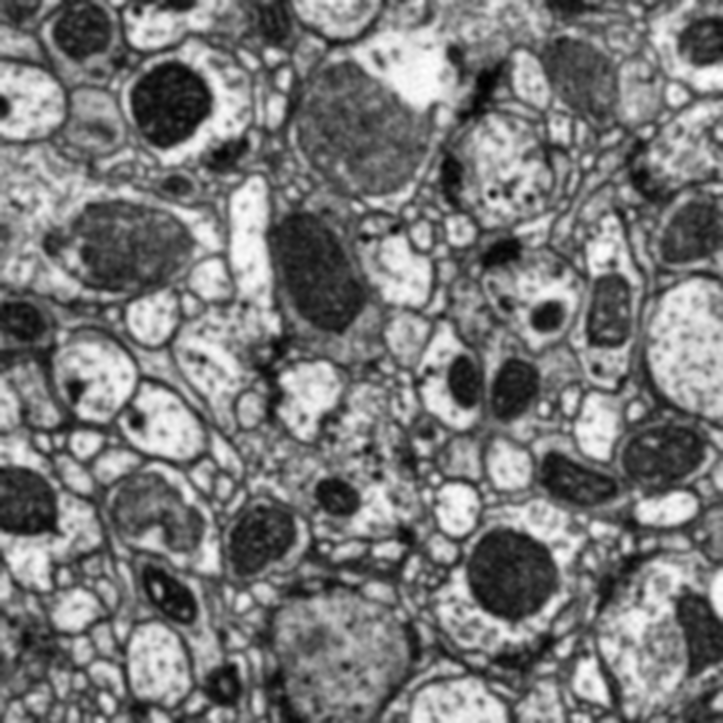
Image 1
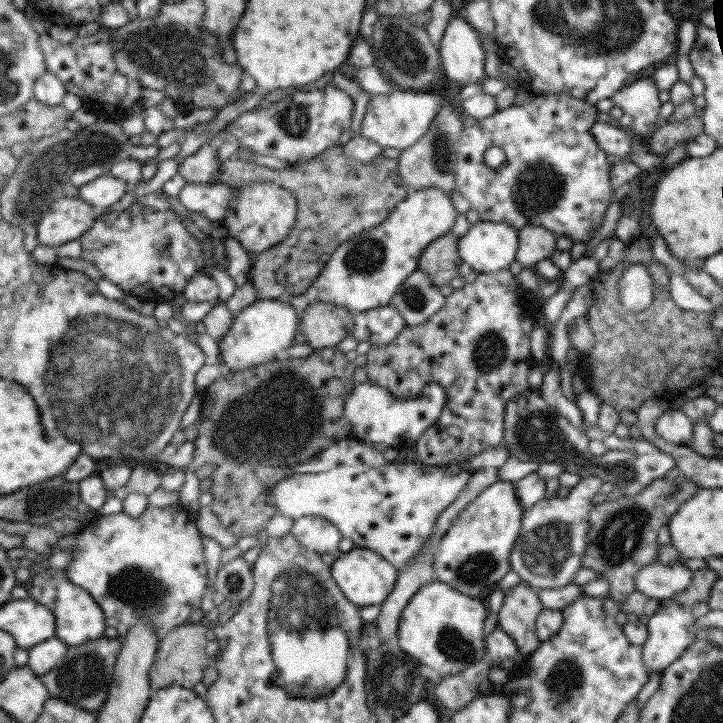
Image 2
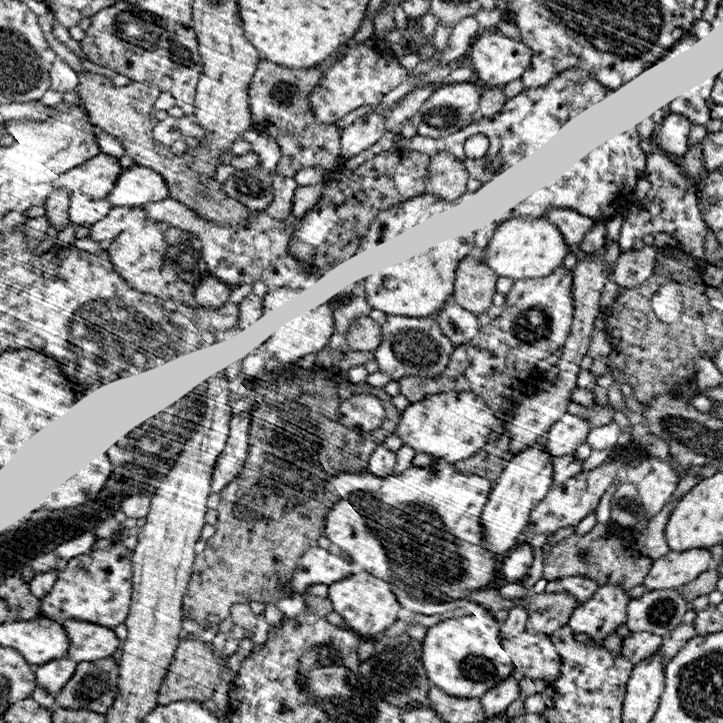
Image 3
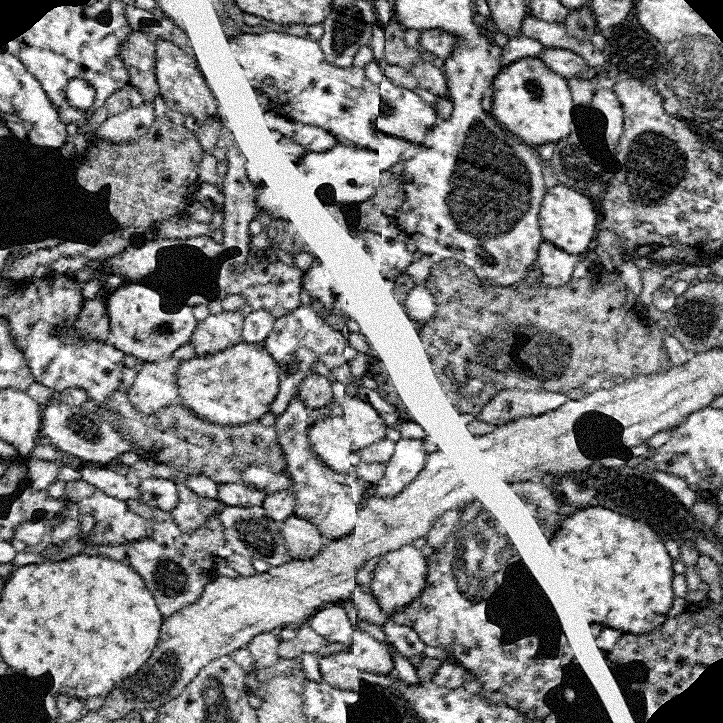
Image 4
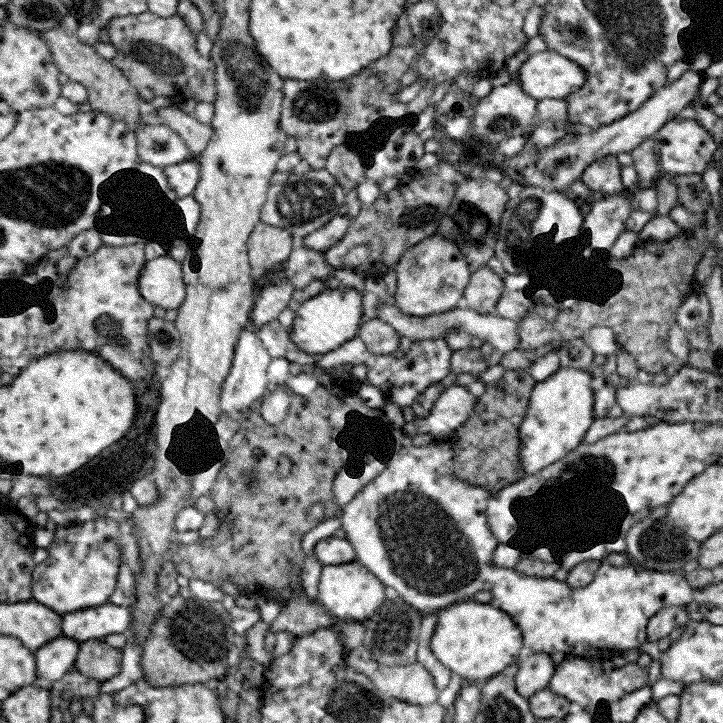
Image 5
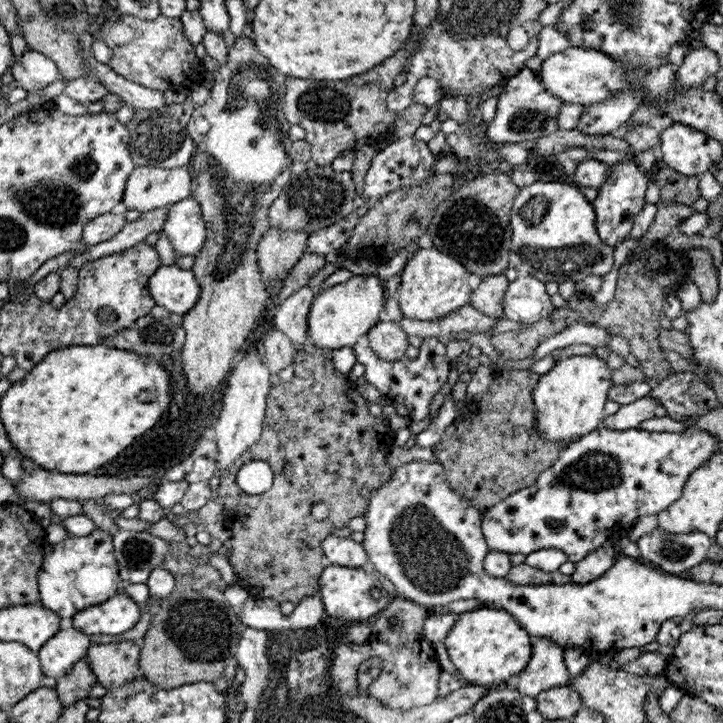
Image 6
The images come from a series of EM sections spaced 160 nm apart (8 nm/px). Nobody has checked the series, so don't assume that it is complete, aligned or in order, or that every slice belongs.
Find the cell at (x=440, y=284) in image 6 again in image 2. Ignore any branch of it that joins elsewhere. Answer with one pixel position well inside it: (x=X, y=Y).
(x=365, y=273)

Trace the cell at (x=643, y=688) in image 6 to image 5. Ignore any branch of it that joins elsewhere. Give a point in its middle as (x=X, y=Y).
(x=582, y=680)

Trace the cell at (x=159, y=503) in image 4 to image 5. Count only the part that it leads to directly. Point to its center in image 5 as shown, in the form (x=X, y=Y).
(x=395, y=158)

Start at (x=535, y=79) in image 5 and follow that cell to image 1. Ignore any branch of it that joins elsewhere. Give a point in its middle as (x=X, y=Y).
(x=674, y=507)

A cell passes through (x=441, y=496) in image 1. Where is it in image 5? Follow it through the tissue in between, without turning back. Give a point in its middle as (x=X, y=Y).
(x=538, y=228)

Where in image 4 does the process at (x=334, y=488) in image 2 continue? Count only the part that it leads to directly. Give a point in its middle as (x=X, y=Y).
(x=473, y=193)

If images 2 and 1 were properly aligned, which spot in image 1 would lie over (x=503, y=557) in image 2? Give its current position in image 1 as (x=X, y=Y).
(x=152, y=460)

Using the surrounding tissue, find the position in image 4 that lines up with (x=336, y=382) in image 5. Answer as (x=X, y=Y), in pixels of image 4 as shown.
(x=377, y=369)

